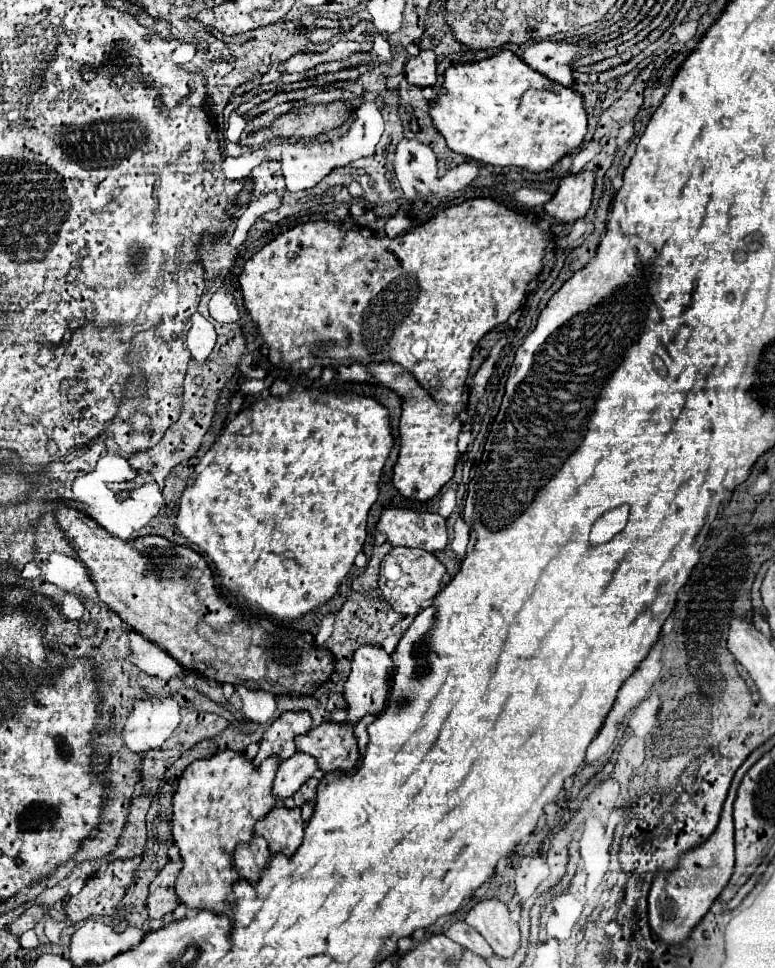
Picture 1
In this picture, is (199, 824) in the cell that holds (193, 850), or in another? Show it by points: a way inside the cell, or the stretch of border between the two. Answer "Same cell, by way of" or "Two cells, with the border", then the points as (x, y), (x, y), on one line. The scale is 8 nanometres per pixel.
Same cell, by way of (197, 840)

